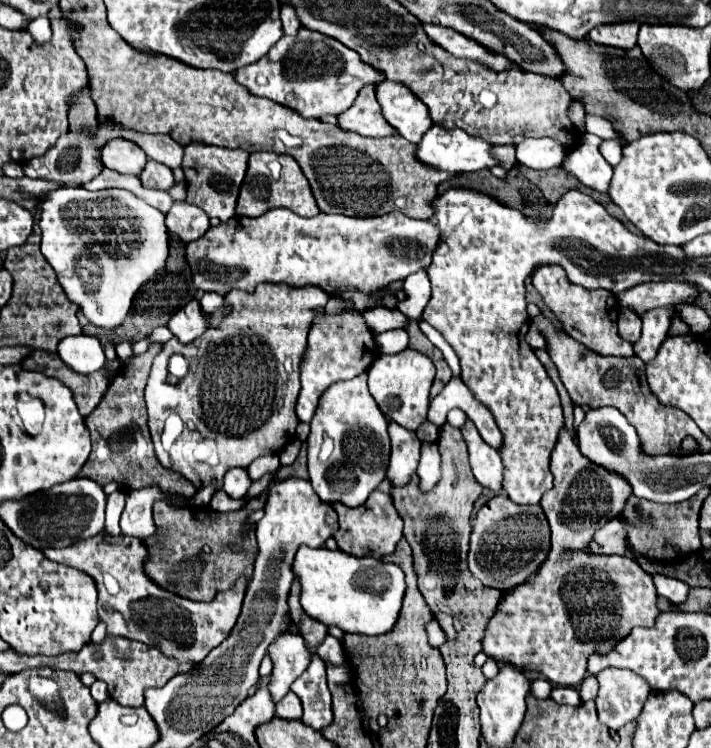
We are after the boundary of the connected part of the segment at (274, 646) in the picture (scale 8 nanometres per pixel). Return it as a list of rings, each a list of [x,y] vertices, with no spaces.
[[[286,630],[268,646],[268,656],[274,666],[268,690],[272,694],[272,702],[278,704],[290,692],[292,682],[302,674],[302,670],[306,670],[312,652],[308,652],[298,634]]]

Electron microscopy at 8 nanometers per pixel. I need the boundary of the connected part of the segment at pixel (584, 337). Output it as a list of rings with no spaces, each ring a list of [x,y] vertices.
[[[540,266],[532,276],[534,288],[542,294],[546,306],[556,314],[564,332],[568,332],[574,340],[582,342],[586,348],[602,354],[602,356],[634,356],[632,344],[618,336],[616,328],[616,296],[608,290],[588,290],[568,282],[562,266]]]

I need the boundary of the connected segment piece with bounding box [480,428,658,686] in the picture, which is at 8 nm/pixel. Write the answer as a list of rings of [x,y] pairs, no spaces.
[[[566,428],[564,434],[560,434],[560,442],[552,454],[554,462],[550,462],[550,468],[554,474],[554,488],[540,500],[552,530],[550,554],[528,582],[516,586],[500,598],[494,616],[486,624],[480,644],[482,652],[496,662],[510,664],[520,670],[540,672],[558,686],[576,686],[586,676],[586,660],[590,654],[604,654],[606,650],[612,650],[612,646],[620,638],[628,636],[634,626],[654,626],[658,616],[658,594],[652,576],[644,572],[632,556],[606,556],[588,552],[594,534],[612,518],[622,514],[628,498],[632,496],[630,482],[616,472],[608,472],[602,466],[588,462],[588,458],[580,454],[572,434]]]

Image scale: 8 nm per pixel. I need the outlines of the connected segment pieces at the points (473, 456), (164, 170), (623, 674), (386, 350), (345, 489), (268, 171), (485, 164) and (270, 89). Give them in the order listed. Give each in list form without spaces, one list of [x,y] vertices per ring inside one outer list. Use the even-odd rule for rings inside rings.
[[[468,418],[466,424],[462,426],[462,436],[468,444],[468,452],[470,452],[470,466],[472,466],[472,472],[476,476],[476,480],[482,484],[482,486],[488,486],[492,490],[500,490],[500,474],[502,474],[502,466],[500,466],[500,456],[498,456],[498,450],[488,446],[474,422]]]
[[[148,160],[144,172],[140,174],[140,180],[146,188],[158,188],[158,190],[168,190],[168,186],[172,186],[174,182],[172,170],[156,160]]]
[[[608,668],[598,674],[600,690],[596,698],[598,718],[604,726],[616,732],[626,722],[640,716],[650,694],[644,678],[630,670]]]
[[[405,329],[389,330],[382,334],[375,334],[374,337],[379,352],[383,354],[396,354],[409,344],[409,335]]]
[[[360,374],[352,380],[336,382],[322,394],[320,404],[316,408],[316,414],[310,422],[310,436],[306,440],[310,484],[322,502],[328,502],[328,504],[342,502],[342,504],[354,508],[354,506],[360,506],[362,502],[368,500],[370,492],[376,490],[378,484],[386,478],[386,468],[388,468],[388,458],[390,458],[390,440],[388,440],[386,428],[388,428],[388,420],[384,418],[384,414],[380,414],[376,400],[368,392],[366,374]],[[322,446],[328,448],[328,454],[320,458]]]
[[[254,152],[248,160],[248,170],[244,182],[240,186],[240,196],[236,202],[238,216],[262,216],[272,208],[288,208],[298,216],[316,216],[320,208],[312,194],[312,188],[300,170],[298,162],[294,162],[286,154],[272,154],[272,152]]]
[[[432,126],[420,140],[418,148],[416,148],[416,160],[436,168],[436,170],[444,170],[450,174],[458,174],[458,172],[476,172],[482,168],[492,168],[498,162],[490,156],[490,144],[488,142],[480,142],[478,138],[472,138],[468,134],[464,134],[464,130],[448,130],[442,126]]]
[[[300,28],[296,36],[282,36],[264,58],[240,68],[236,80],[252,94],[284,104],[304,118],[322,118],[328,114],[340,116],[354,104],[362,86],[376,86],[384,82],[386,76],[374,66],[364,64],[354,50],[336,38]]]

